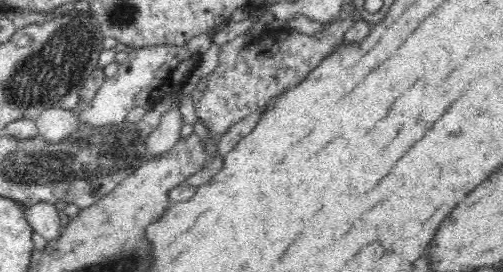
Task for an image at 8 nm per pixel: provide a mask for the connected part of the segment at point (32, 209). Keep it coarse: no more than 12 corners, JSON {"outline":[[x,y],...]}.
{"outline":[[39,201],[23,208],[34,232],[55,240],[61,232],[59,211]]}

